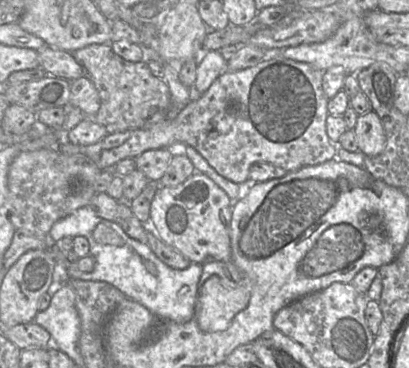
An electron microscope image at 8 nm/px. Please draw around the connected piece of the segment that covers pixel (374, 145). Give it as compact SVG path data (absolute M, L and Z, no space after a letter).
M374 111L358 116L353 131L359 152L370 157L382 153L386 145L386 135L383 124Z

